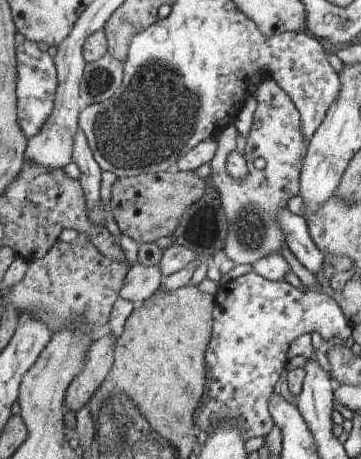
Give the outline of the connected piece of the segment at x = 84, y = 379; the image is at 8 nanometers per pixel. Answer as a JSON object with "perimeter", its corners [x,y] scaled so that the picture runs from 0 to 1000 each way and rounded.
{"perimeter":[[[302,725],[255,747],[227,813],[199,830],[180,867],[180,891],[213,900],[252,876],[294,821],[305,817],[319,791],[324,734]]]}

